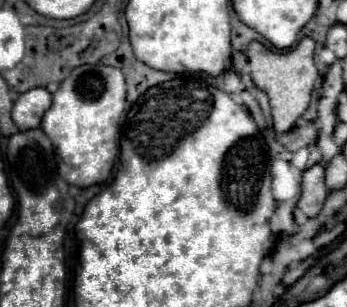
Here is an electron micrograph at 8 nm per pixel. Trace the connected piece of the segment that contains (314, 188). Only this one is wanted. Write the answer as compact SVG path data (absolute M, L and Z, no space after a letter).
M320 164L308 168L302 176L302 196L298 200L298 208L308 216L314 218L322 210L322 204L328 196L324 186L324 168Z

